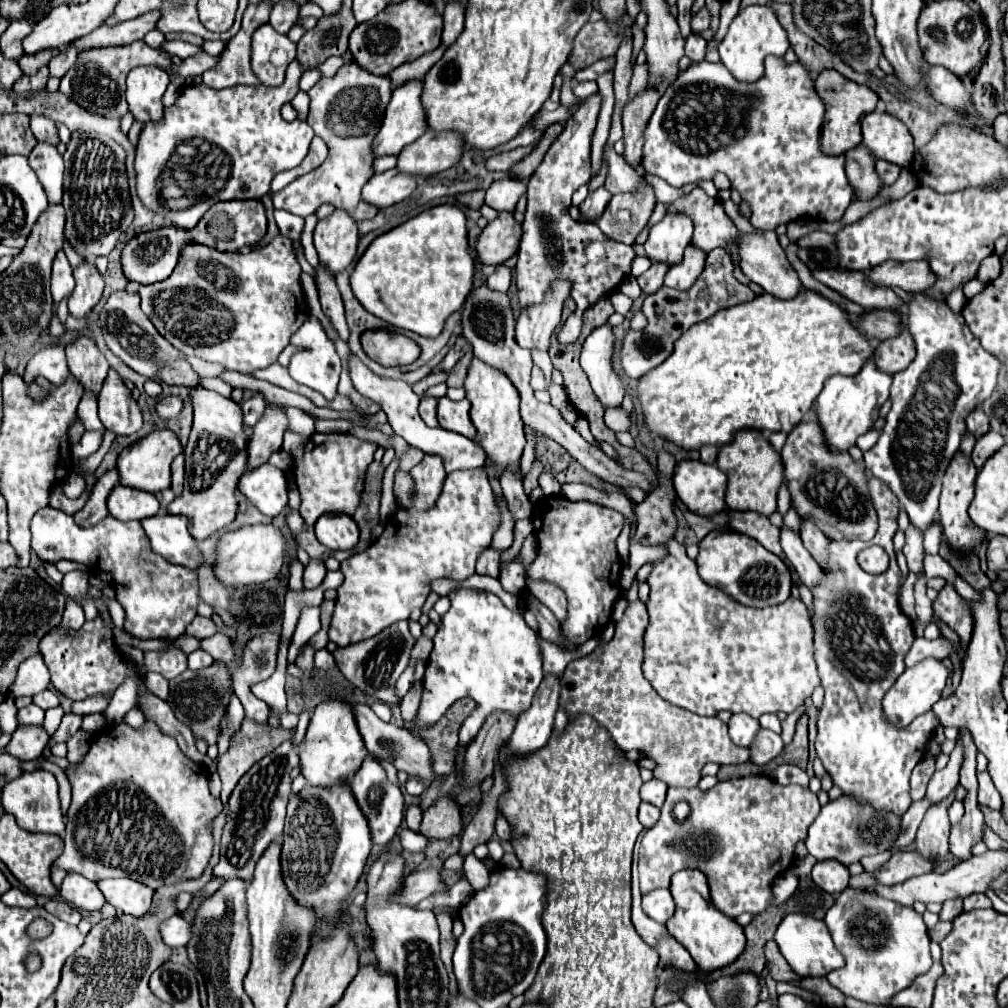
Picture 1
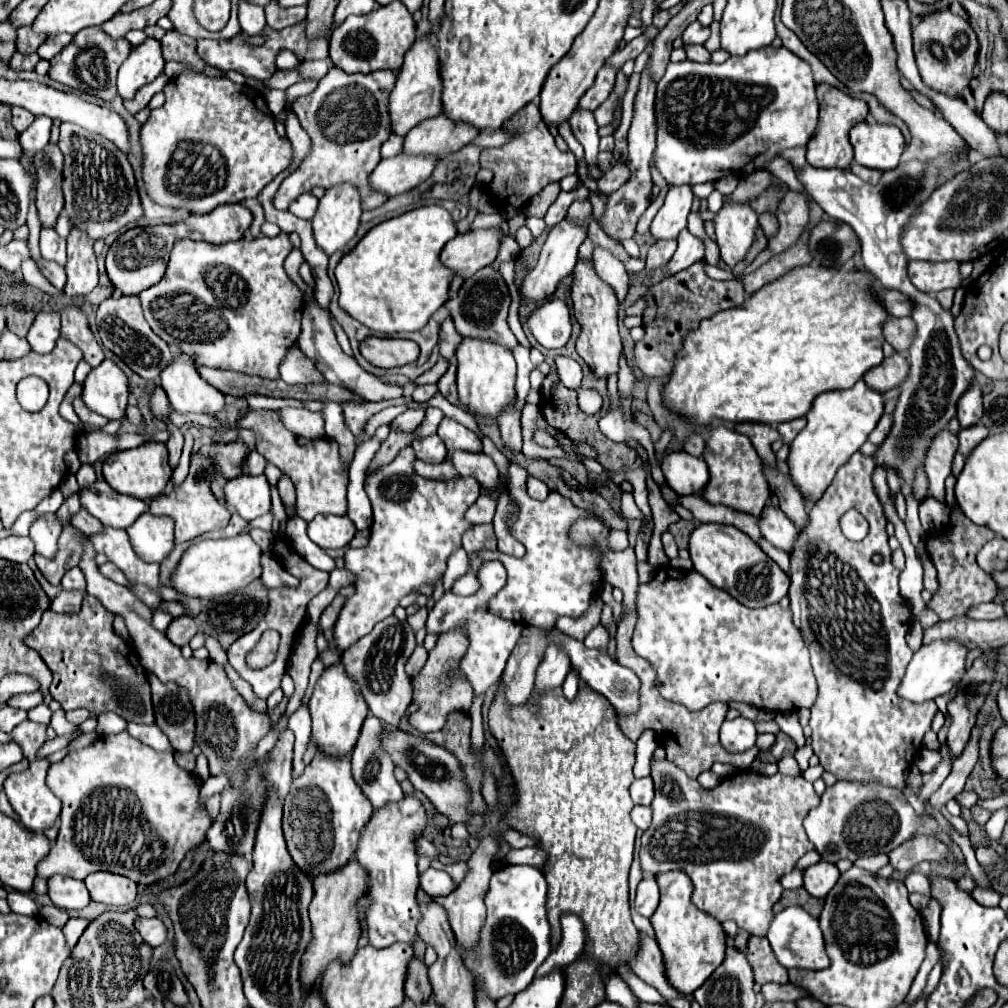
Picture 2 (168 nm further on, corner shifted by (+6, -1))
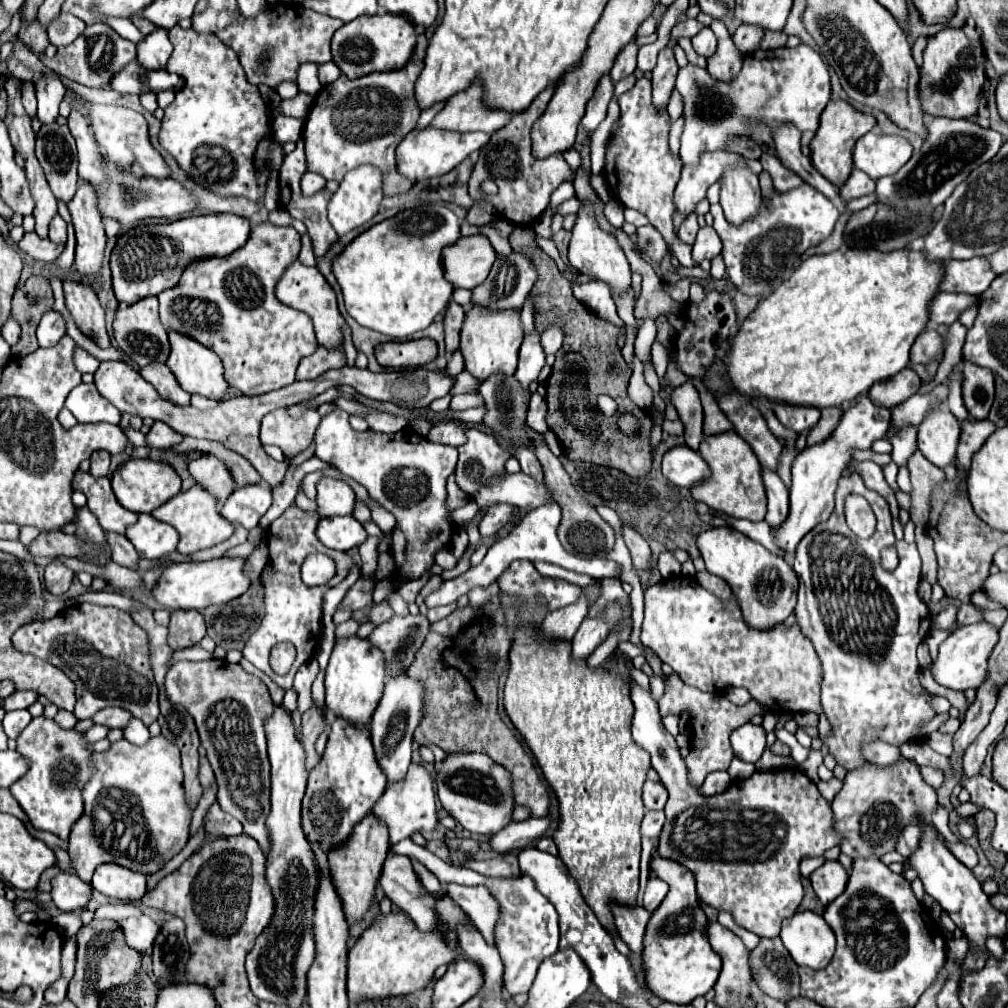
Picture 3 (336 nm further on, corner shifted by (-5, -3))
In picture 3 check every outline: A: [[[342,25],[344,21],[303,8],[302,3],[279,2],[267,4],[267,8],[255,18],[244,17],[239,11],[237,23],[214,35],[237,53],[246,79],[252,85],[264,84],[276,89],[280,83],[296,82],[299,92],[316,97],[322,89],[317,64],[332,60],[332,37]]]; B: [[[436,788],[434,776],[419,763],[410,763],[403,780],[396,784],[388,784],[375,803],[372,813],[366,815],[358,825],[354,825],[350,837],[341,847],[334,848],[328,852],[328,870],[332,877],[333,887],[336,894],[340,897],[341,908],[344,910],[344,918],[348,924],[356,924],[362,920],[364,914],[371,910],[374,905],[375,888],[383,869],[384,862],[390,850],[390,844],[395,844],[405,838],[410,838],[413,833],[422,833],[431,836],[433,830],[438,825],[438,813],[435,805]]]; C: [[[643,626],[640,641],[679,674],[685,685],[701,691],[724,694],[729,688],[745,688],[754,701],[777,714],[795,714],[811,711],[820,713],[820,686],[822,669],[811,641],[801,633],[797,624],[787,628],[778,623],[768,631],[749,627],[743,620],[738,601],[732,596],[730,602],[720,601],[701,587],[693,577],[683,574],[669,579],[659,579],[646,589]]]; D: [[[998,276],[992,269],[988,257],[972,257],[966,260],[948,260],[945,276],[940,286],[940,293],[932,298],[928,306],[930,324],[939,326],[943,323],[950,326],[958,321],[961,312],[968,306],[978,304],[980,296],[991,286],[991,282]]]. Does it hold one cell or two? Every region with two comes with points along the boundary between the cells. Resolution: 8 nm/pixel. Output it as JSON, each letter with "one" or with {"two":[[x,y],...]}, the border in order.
{"A":{"two":[[316,64],[314,62],[304,63],[297,70],[296,81]]},"B":{"two":[[372,811],[386,825],[387,837],[390,843]]},"C":"one","D":{"two":[[940,292],[967,292],[979,296]]}}

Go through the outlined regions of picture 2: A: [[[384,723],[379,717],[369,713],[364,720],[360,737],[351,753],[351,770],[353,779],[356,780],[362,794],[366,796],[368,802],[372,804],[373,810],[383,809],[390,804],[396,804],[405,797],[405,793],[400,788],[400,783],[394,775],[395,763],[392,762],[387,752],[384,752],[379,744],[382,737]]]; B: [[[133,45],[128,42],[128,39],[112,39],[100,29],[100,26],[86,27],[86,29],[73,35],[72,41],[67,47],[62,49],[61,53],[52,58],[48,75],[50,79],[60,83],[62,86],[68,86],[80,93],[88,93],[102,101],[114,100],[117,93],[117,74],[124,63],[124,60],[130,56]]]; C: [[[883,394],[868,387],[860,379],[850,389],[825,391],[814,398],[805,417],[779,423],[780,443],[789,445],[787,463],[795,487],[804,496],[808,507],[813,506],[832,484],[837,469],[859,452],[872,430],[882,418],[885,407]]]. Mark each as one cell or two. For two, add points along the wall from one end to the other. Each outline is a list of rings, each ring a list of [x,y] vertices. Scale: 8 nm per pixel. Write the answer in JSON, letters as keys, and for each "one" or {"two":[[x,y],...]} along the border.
{"A":"one","B":"one","C":{"two":[[805,417],[804,426],[793,438],[790,445]]}}

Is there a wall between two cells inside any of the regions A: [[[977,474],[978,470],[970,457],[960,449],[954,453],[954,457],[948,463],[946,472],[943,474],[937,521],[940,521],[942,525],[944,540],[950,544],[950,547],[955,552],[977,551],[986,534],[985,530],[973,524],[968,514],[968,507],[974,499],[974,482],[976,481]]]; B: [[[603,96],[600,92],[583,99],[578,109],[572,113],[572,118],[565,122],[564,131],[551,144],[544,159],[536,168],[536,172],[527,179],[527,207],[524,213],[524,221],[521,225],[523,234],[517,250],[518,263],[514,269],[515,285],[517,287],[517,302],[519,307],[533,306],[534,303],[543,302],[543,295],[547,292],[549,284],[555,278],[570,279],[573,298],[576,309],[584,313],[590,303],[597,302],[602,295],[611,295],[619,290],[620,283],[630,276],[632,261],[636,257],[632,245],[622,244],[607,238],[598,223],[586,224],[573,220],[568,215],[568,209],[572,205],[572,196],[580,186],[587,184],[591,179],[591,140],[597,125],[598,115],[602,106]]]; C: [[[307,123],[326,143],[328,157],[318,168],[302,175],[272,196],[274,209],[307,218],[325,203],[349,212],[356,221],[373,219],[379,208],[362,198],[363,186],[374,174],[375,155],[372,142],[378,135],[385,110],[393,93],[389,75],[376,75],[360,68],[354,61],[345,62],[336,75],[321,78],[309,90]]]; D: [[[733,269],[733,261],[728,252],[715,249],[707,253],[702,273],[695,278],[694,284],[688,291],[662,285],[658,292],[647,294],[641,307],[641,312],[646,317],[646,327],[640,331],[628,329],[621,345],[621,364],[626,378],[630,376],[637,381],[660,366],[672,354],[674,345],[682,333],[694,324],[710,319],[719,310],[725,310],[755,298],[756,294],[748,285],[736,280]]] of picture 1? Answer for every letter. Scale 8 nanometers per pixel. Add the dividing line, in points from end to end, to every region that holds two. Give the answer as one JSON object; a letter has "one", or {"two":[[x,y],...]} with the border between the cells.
{"A":"one","B":"one","C":"one","D":"one"}

